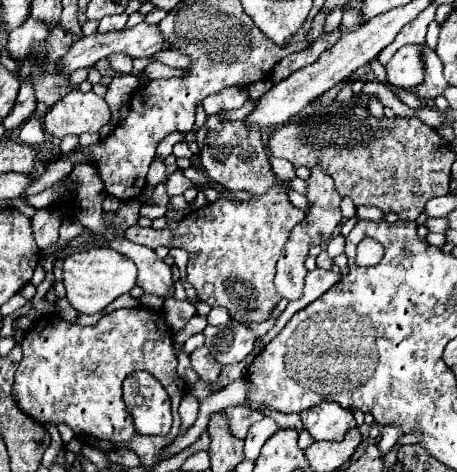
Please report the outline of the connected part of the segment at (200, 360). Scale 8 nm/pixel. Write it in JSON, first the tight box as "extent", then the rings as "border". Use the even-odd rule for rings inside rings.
{"extent":[191,346,221,382],"border":[[[207,346],[191,354],[191,366],[201,376],[201,380],[207,380],[207,382],[217,382],[219,372],[221,372],[221,364],[209,354]]]}

